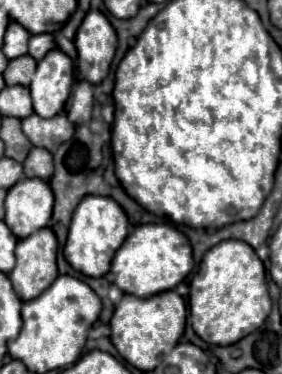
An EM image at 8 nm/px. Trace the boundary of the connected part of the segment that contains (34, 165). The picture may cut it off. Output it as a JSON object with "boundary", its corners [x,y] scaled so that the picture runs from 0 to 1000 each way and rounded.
{"boundary":[[[113,393],[92,430],[85,430],[85,463],[92,473],[142,473],[142,479],[177,479],[191,457],[184,441],[184,414],[170,398],[149,393]]]}

